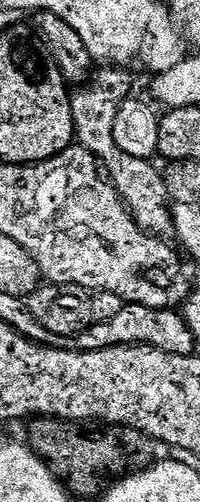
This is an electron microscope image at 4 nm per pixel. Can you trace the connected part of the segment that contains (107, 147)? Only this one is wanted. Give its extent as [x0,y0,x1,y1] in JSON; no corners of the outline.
[71,67,174,235]

